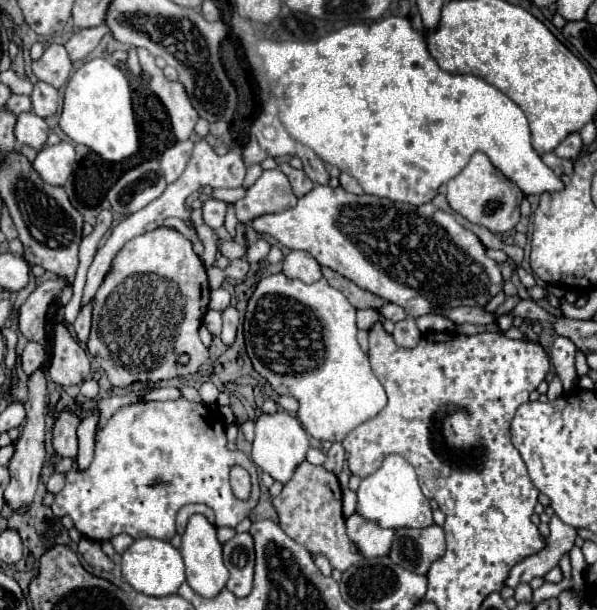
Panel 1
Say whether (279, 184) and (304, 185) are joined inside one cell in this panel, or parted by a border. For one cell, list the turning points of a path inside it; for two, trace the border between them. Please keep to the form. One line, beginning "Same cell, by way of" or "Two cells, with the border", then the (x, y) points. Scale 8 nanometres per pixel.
Two cells, with the border (278, 168), (287, 176), (287, 179), (289, 179), (290, 181), (293, 193), (298, 198)

